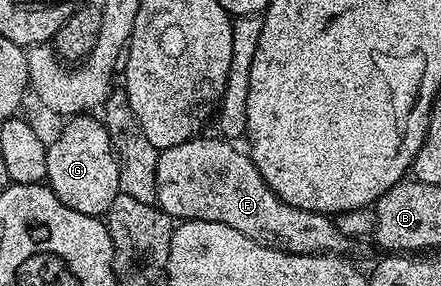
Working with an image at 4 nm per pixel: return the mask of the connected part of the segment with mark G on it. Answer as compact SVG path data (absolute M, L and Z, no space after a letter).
M79 114L67 119L62 133L46 145L48 170L45 183L72 210L99 218L105 217L112 202L120 195L120 170L114 144L101 119Z

